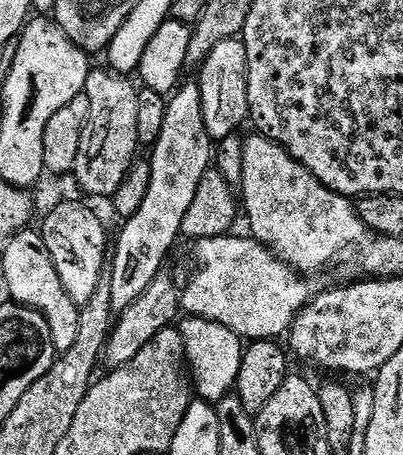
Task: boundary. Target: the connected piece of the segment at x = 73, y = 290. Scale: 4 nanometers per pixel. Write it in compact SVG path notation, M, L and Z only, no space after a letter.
M59 203L43 219L41 234L53 265L57 265L57 277L77 306L83 306L93 297L101 281L101 273L109 263L109 239L103 223L83 203Z

